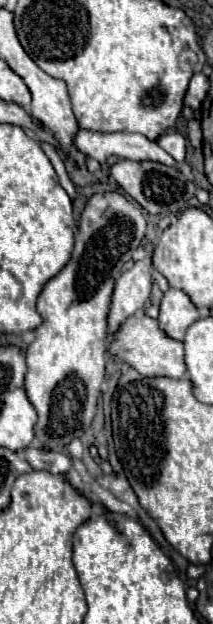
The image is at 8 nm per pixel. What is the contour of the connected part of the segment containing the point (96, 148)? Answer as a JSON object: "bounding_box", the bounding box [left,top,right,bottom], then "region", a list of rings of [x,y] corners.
{"bounding_box":[74,128,176,166],"region":[[[78,128],[74,134],[74,146],[90,156],[96,158],[100,164],[106,162],[108,156],[128,158],[128,160],[154,160],[166,166],[176,166],[176,160],[160,148],[154,140],[148,140],[142,134],[128,134],[128,132],[94,132]]]}

